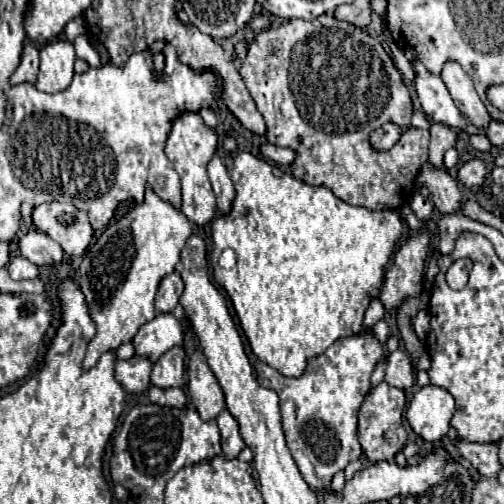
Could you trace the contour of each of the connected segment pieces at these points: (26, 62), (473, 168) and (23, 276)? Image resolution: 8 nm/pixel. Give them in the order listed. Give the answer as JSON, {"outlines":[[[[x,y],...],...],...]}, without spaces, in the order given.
{"outlines":[[[[26,44],[22,50],[22,60],[18,64],[18,68],[14,70],[14,74],[10,76],[10,84],[24,84],[24,82],[36,82],[38,76],[38,48],[34,44]]],[[[480,158],[468,160],[466,164],[460,166],[458,178],[460,178],[460,182],[462,182],[466,188],[470,188],[470,190],[474,190],[474,192],[482,190],[484,180],[486,180],[486,162],[480,160]]],[[[16,256],[8,264],[8,274],[12,280],[28,280],[28,278],[38,278],[38,268],[26,258]]]]}

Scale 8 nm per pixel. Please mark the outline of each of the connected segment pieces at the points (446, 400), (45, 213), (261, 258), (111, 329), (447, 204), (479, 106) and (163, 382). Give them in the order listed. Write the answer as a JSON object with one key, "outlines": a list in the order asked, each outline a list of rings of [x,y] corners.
{"outlines":[[[[428,384],[414,394],[406,410],[406,418],[412,430],[422,440],[438,442],[440,438],[446,436],[454,412],[456,404],[452,394],[442,386]]],[[[40,204],[32,212],[32,224],[56,240],[68,256],[82,256],[94,236],[88,216],[84,216],[74,204]]],[[[238,152],[234,156],[230,176],[236,188],[232,212],[212,222],[214,250],[210,264],[214,278],[232,300],[256,358],[280,374],[296,378],[304,372],[312,356],[324,352],[338,338],[360,332],[364,312],[370,300],[380,296],[386,266],[402,238],[402,218],[396,210],[350,206],[336,198],[326,186],[310,186],[250,152]]],[[[152,186],[146,188],[144,200],[124,214],[116,226],[118,230],[104,230],[80,264],[78,282],[98,330],[88,344],[84,358],[86,370],[92,368],[104,352],[116,350],[122,342],[132,340],[138,328],[156,316],[156,288],[160,280],[176,268],[186,238],[192,234],[192,224],[186,214],[162,200]]],[[[424,164],[416,178],[416,186],[420,184],[426,184],[430,188],[430,198],[434,206],[438,208],[438,212],[454,214],[462,210],[464,198],[458,190],[456,180],[444,168],[438,170],[438,168],[430,168],[428,164]]],[[[448,60],[444,66],[442,66],[442,72],[440,72],[440,78],[442,82],[446,84],[454,104],[466,114],[468,120],[472,120],[472,124],[480,126],[480,124],[488,124],[492,118],[488,116],[488,110],[486,106],[482,104],[480,96],[476,96],[476,90],[474,90],[474,82],[472,78],[460,68],[458,62],[454,60]]],[[[174,346],[154,362],[152,384],[158,388],[172,388],[184,384],[184,348]]]]}

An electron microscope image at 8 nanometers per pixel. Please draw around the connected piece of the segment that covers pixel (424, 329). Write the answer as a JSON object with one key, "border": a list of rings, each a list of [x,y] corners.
{"border":[[[421,310],[413,322],[413,328],[420,340],[425,340],[430,331],[430,315],[426,310]]]}

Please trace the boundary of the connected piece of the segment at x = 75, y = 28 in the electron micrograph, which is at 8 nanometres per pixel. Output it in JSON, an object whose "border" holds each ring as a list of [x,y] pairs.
{"border":[[[77,17],[71,20],[65,27],[64,33],[71,43],[74,42],[76,36],[85,32],[85,20],[83,17]]]}

